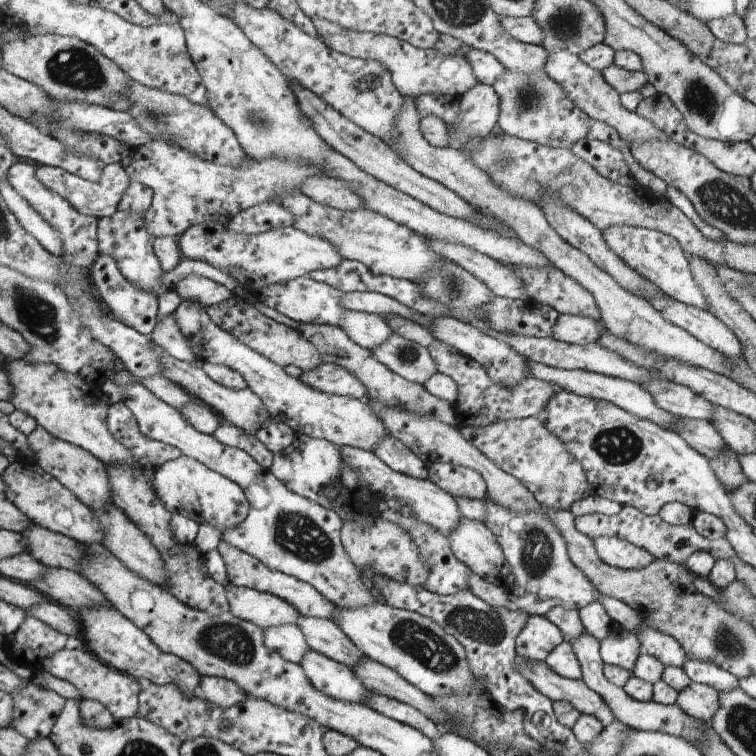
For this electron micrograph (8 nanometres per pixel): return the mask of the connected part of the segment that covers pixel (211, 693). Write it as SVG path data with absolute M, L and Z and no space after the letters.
M211 675L203 676L199 692L203 698L223 708L232 707L249 697L237 681Z

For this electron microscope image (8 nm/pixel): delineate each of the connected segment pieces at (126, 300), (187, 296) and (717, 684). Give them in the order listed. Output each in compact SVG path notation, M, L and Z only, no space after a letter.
M101 254L96 263L89 269L89 276L91 276L92 282L97 285L99 296L117 319L144 335L150 335L155 330L160 311L159 300L153 293L131 284L121 272L117 259L113 255Z
M201 275L186 276L176 289L183 300L196 301L205 307L223 303L233 296L224 284Z
M686 658L684 669L691 683L709 685L718 694L734 689L739 683L738 678L734 677L732 673L725 672L709 661Z

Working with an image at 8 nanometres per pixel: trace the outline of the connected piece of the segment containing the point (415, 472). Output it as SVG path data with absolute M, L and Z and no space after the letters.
M385 437L375 451L393 470L416 479L429 479L429 465L401 439Z

